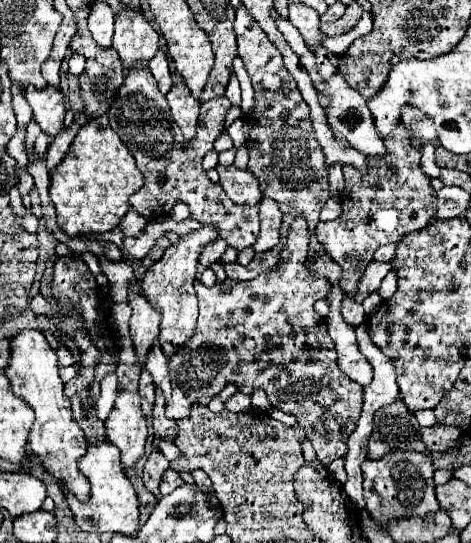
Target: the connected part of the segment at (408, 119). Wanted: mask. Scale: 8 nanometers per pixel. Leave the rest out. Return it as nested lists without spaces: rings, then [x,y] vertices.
[[[404,104],[400,122],[404,122],[404,126],[408,126],[408,130],[412,130],[412,142],[416,142],[416,146],[424,146],[426,142],[436,140],[434,122],[422,110],[418,110],[410,104]]]

